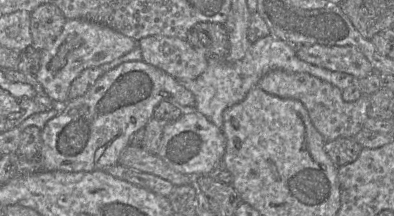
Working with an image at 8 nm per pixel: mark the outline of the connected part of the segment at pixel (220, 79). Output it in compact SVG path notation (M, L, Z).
M273 35L259 38L250 45L245 56L235 62L208 60L206 70L196 79L182 83L195 97L195 110L202 113L218 128L223 127L223 112L225 109L240 103L247 93L258 85L260 79L272 70L285 70L293 73L307 73L328 82L341 91L355 84L355 77L350 74L331 71L298 58L296 48Z

